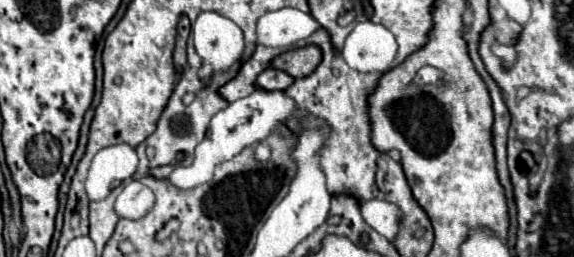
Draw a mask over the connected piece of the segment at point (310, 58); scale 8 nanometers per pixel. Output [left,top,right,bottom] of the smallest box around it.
[271,45,323,77]

